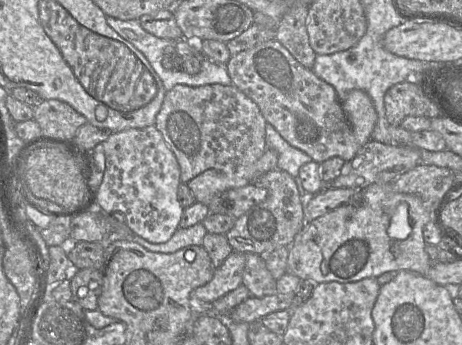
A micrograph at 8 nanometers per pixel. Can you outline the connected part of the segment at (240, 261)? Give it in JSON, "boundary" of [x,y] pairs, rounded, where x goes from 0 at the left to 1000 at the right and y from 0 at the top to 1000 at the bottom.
{"boundary":[[[502,730],[474,774],[465,777],[457,814],[420,841],[420,861],[459,878],[524,826],[530,736]]]}

